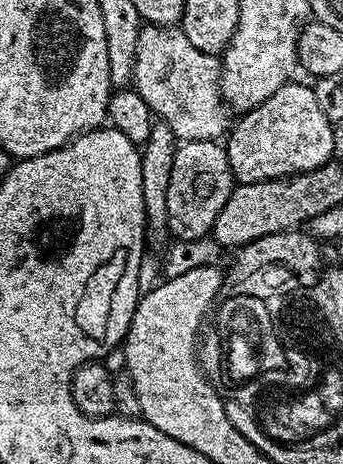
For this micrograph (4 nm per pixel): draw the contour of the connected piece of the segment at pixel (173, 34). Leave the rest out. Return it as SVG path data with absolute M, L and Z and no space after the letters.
M147 24L139 31L133 88L141 96L141 100L149 104L152 115L158 121L169 124L180 143L197 140L214 142L228 133L233 118L230 118L232 115L223 101L222 94L219 93L220 69L220 59L214 54L201 52L201 48L193 48L193 44L189 44L189 40L183 35L182 29Z

